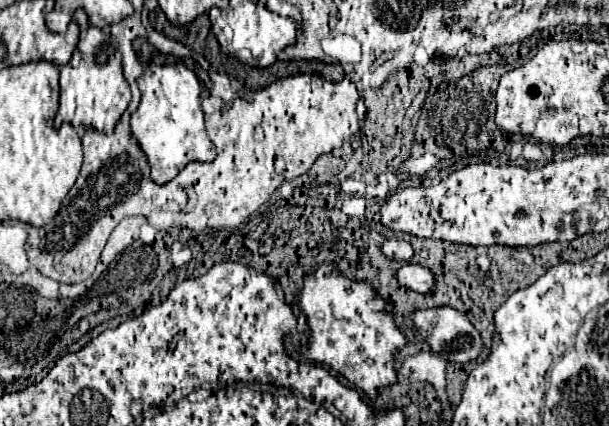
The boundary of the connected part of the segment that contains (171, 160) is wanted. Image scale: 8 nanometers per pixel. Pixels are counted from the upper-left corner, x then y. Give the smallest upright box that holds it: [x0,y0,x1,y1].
[132,63,216,185]

